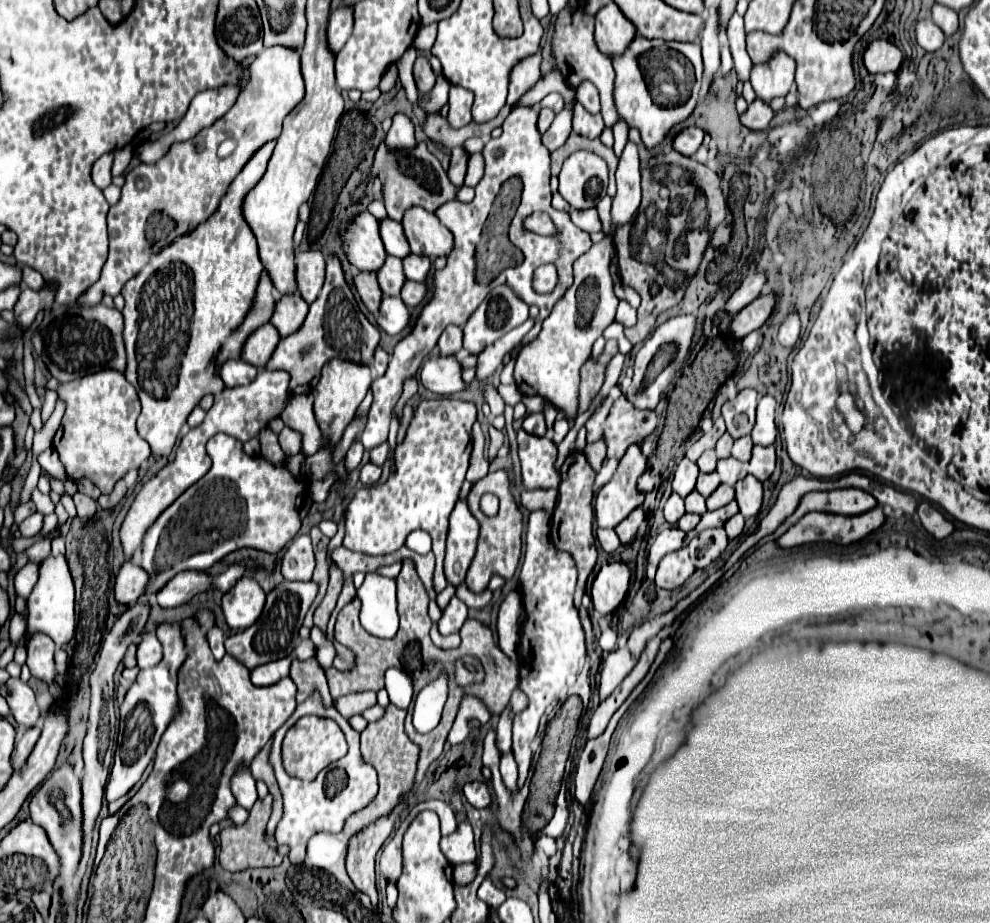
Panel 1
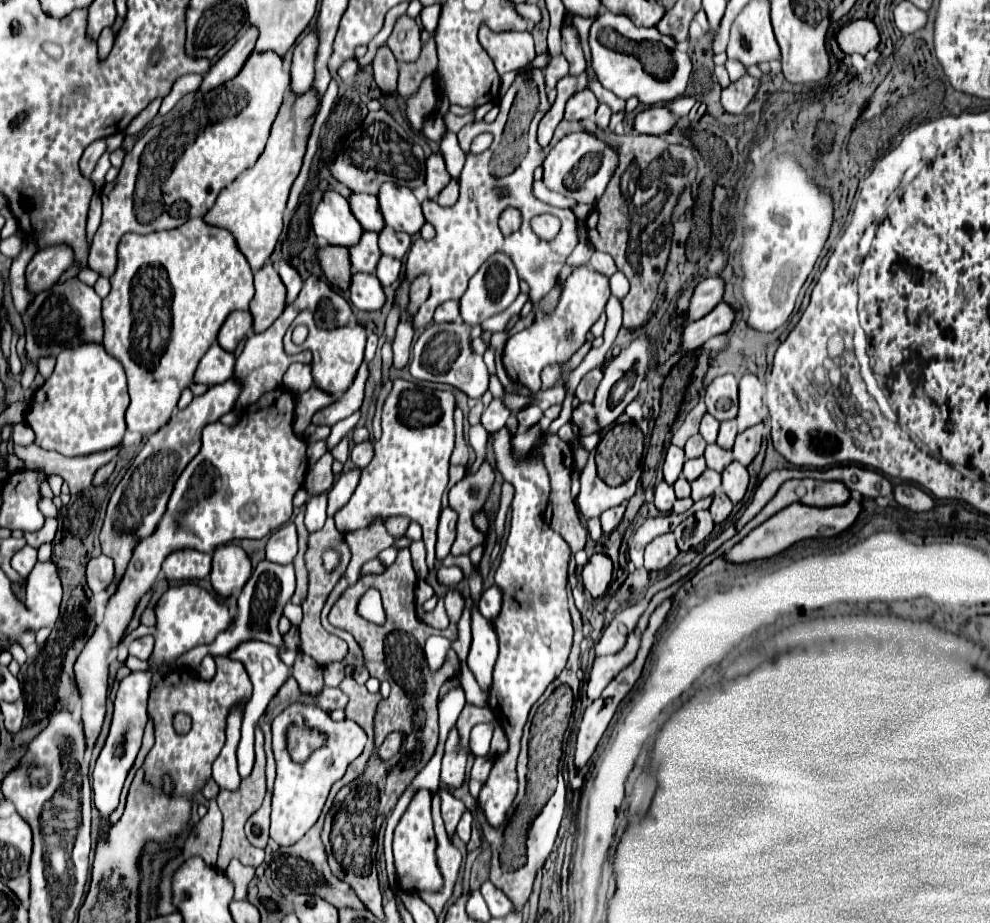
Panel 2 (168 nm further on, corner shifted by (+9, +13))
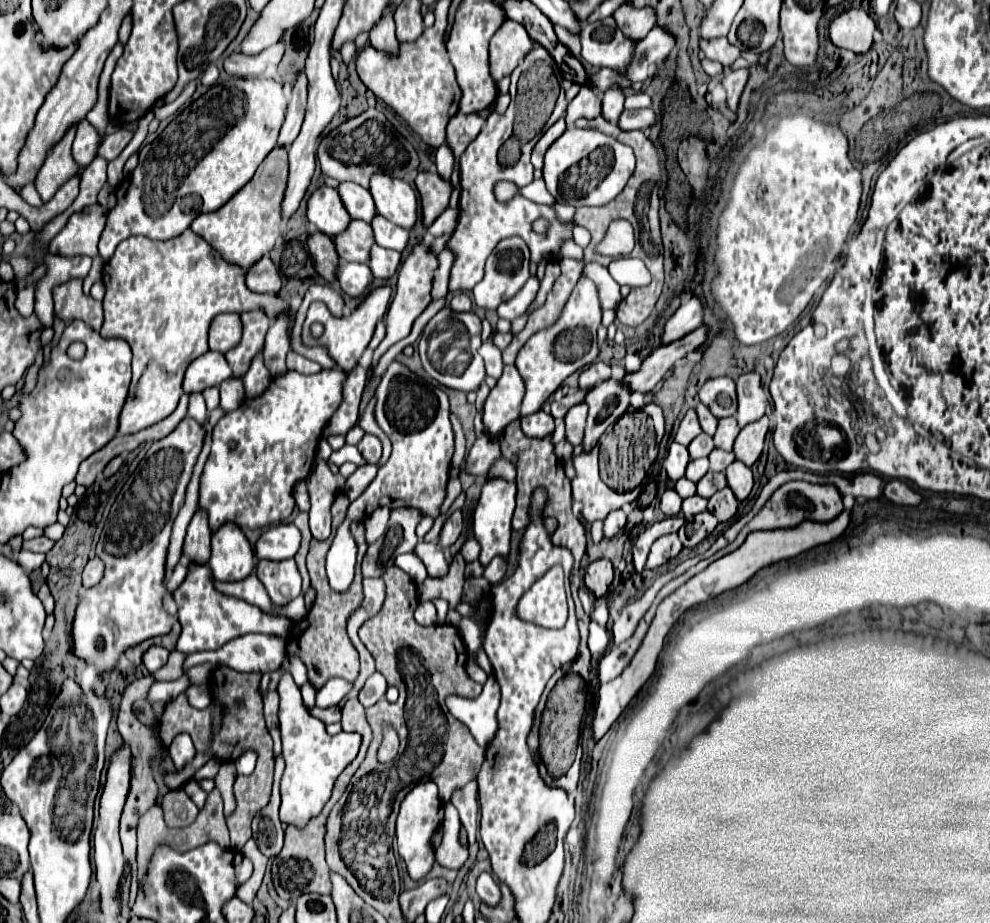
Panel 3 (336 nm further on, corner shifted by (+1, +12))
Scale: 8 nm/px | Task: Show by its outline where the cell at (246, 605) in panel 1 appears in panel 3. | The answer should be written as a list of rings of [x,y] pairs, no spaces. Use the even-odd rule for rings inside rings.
[[[223,526],[223,530],[219,530],[219,534],[213,534],[211,536],[211,550],[213,550],[213,554],[209,560],[209,568],[211,568],[215,580],[221,580],[221,582],[245,580],[255,568],[253,548],[237,526]]]

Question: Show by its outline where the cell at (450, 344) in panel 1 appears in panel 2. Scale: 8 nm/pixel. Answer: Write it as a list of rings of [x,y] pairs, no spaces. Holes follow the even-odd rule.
[[[447,301],[437,307],[435,311],[435,323],[447,323],[447,321],[459,321],[459,301]]]

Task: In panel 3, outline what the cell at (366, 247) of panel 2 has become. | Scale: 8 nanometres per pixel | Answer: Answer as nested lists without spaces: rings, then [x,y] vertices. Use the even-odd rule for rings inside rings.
[[[353,220],[347,234],[339,234],[339,238],[333,238],[335,246],[339,250],[339,258],[345,262],[359,262],[367,264],[371,258],[371,246],[375,244],[375,236],[371,230],[371,224]]]

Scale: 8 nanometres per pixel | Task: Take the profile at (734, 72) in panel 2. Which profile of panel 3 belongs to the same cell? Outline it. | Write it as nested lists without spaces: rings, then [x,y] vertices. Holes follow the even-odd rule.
[[[717,38],[717,40],[701,40],[701,50],[709,60],[717,60],[723,66],[731,66],[739,56],[739,48],[731,46],[727,38]]]

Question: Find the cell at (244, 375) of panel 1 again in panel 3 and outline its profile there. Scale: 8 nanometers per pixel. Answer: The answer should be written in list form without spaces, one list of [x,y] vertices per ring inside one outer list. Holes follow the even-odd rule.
[[[207,352],[199,356],[191,366],[187,368],[185,380],[183,380],[183,390],[185,392],[203,392],[205,388],[219,386],[231,376],[231,364],[227,362],[225,354],[221,352]]]

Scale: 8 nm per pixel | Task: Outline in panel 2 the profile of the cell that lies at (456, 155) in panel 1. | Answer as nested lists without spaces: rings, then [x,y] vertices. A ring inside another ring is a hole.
[[[441,153],[431,155],[427,159],[425,165],[427,173],[425,173],[425,187],[427,187],[427,199],[437,199],[437,195],[441,193],[441,189],[451,181],[447,169],[445,169],[445,161],[441,157]]]

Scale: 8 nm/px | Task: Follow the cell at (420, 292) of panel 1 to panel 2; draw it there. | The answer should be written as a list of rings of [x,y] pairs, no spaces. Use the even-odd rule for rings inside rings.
[[[381,255],[375,273],[377,273],[377,279],[381,281],[381,285],[387,287],[387,285],[391,285],[393,281],[399,279],[399,275],[401,275],[401,261],[393,259],[393,257],[387,257],[387,255]]]

